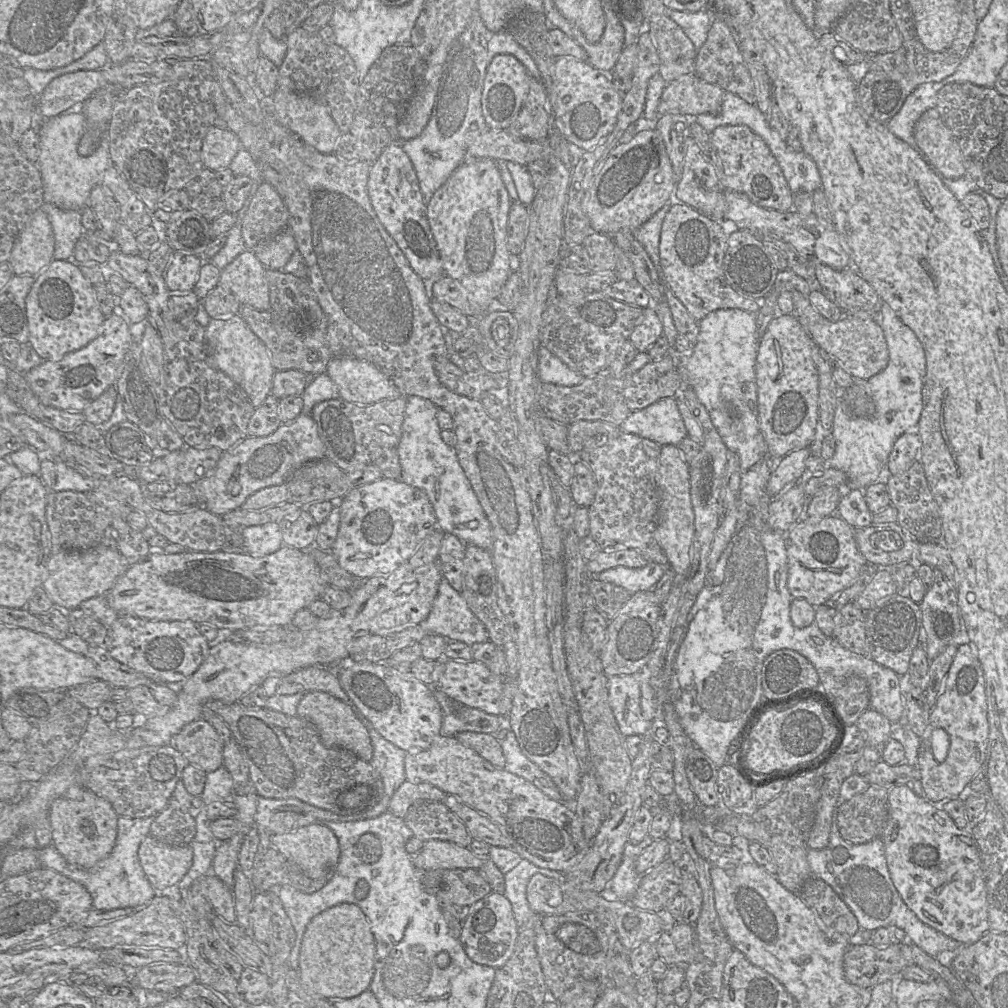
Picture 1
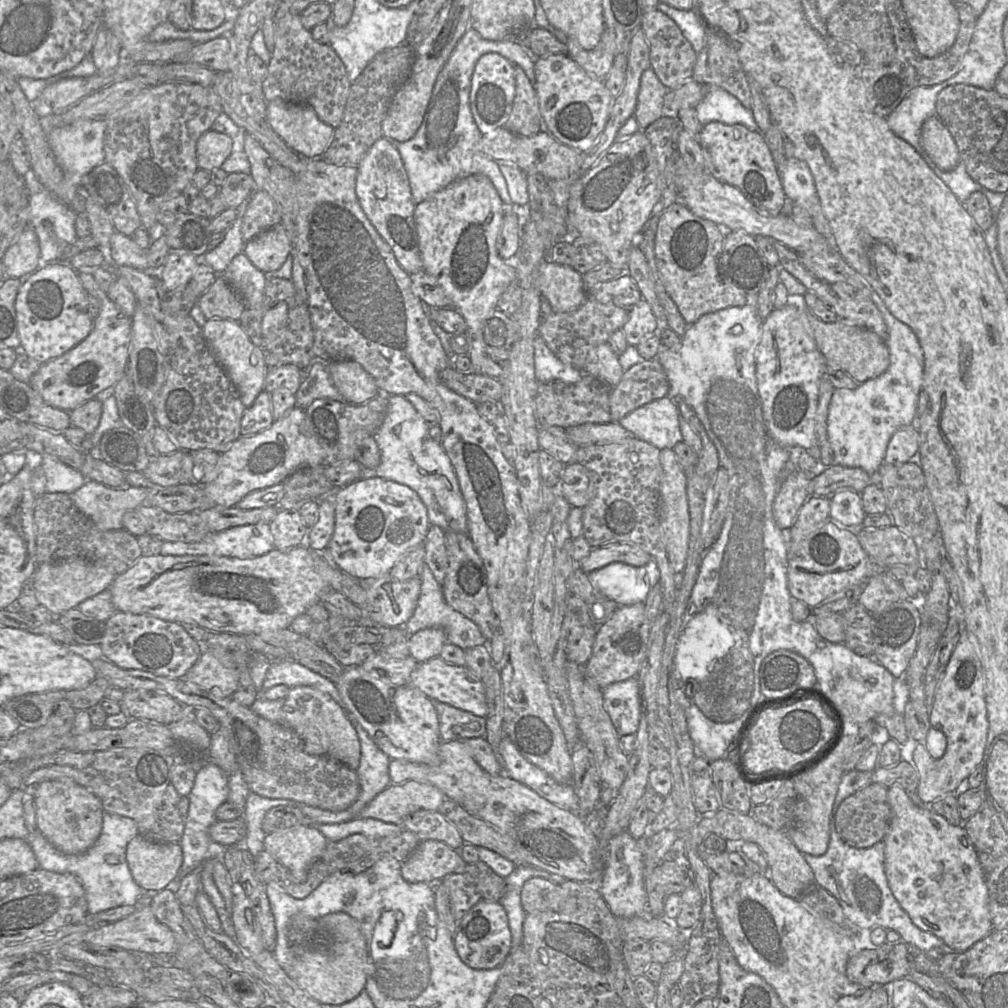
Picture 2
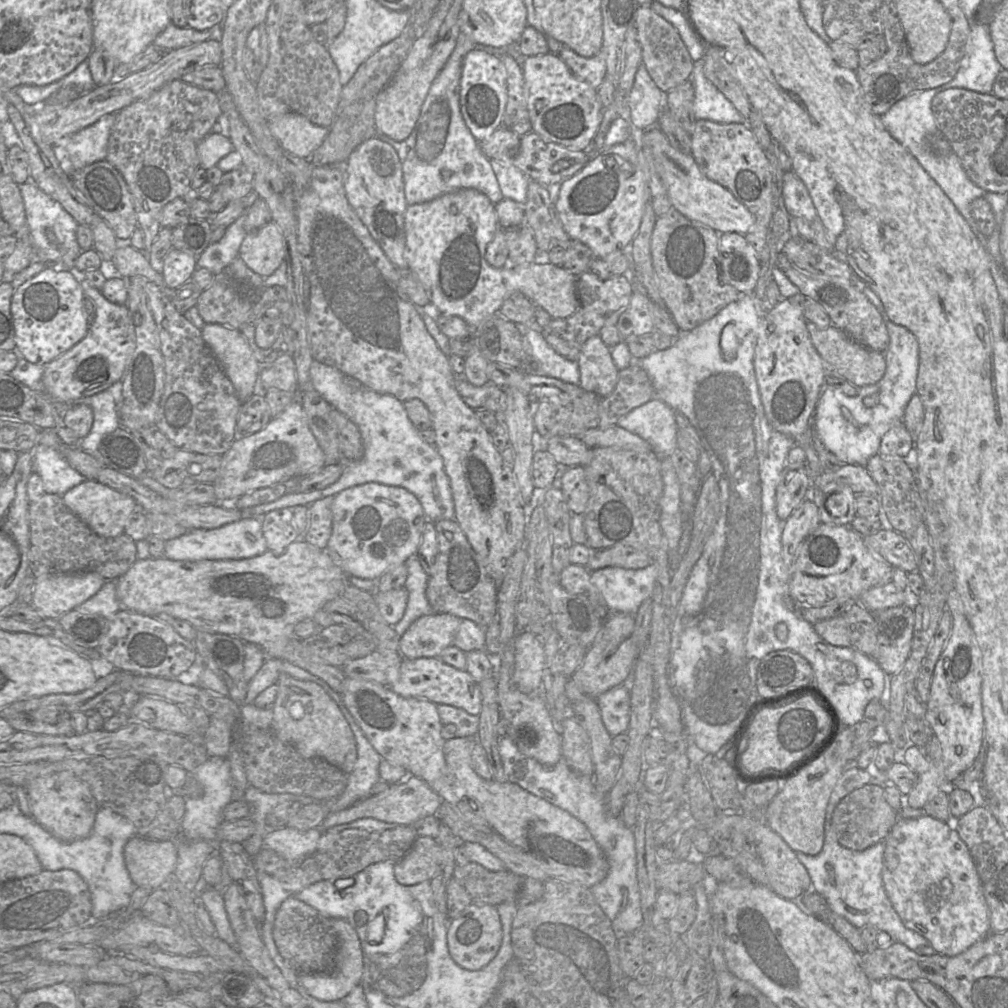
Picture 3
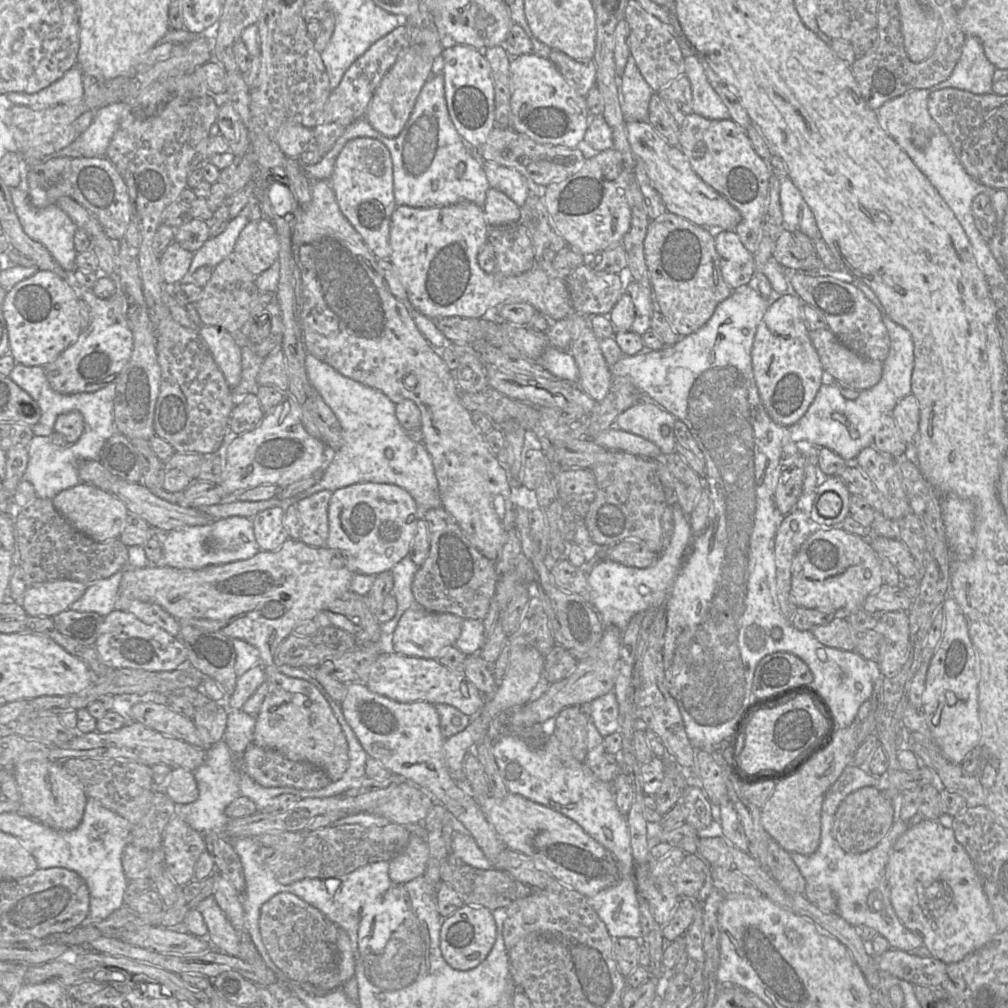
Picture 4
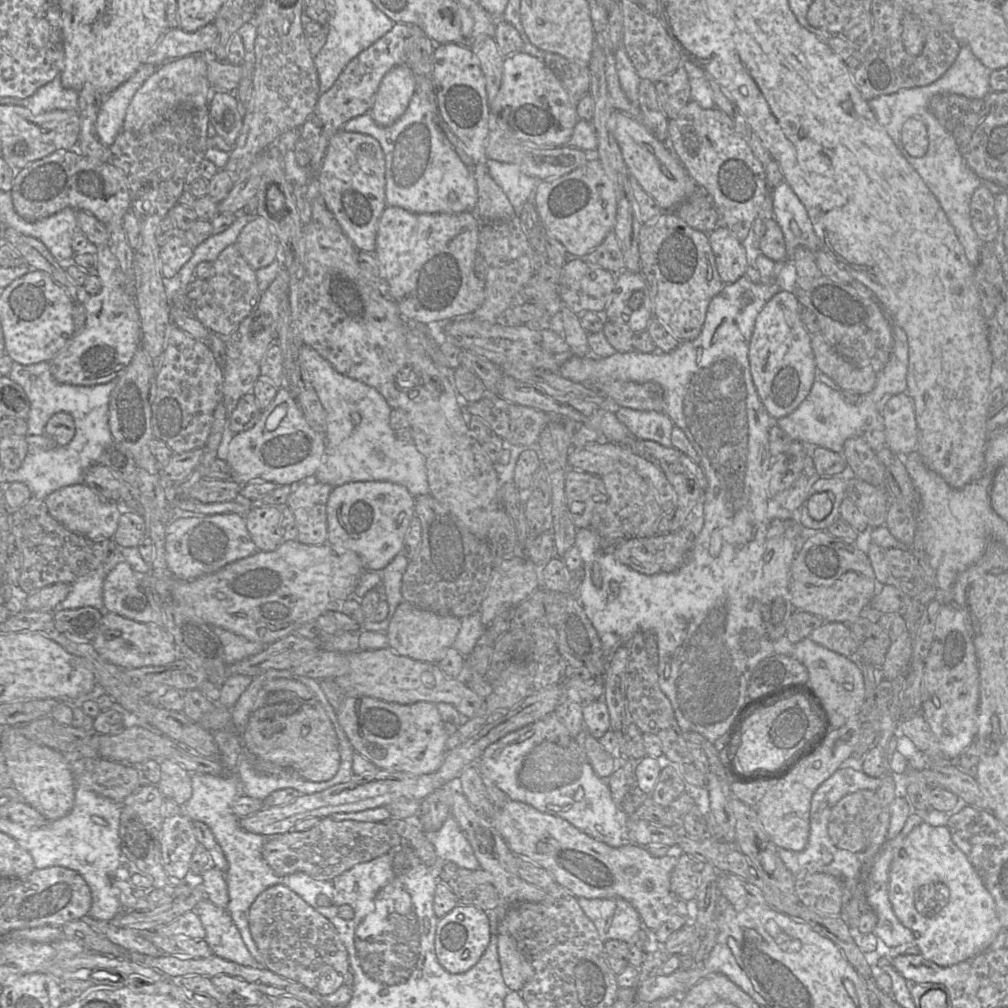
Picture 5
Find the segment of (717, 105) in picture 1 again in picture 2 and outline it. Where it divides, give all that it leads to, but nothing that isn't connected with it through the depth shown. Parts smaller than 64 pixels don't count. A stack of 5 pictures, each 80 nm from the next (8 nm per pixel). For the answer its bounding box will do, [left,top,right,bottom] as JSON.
[663,79,706,116]

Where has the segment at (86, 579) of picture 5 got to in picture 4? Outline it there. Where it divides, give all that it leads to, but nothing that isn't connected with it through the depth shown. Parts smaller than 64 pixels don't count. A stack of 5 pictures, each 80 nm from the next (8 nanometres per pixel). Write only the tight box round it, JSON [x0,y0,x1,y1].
[70,571,123,617]

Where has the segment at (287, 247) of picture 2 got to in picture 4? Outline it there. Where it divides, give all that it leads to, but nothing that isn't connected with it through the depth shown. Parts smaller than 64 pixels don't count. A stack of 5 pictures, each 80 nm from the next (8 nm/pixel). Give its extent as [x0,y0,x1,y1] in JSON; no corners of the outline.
[234,218,280,276]

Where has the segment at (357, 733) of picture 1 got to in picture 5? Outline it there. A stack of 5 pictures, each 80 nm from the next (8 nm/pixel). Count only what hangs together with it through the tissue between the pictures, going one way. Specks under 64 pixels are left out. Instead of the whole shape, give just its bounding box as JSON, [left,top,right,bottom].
[242,678,340,782]

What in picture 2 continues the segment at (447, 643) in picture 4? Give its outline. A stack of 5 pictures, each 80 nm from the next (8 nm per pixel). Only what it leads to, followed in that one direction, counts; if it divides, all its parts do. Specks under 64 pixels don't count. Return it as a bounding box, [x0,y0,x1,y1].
[408,627,447,663]

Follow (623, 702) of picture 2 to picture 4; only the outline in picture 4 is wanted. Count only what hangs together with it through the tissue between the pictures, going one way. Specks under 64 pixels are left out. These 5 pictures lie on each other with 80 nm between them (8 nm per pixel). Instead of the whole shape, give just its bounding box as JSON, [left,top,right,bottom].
[584,691,619,738]

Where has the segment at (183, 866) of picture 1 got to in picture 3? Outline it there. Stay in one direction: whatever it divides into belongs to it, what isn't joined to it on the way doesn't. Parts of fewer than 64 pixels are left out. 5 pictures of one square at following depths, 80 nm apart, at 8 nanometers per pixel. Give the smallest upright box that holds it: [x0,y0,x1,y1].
[123,835,177,889]

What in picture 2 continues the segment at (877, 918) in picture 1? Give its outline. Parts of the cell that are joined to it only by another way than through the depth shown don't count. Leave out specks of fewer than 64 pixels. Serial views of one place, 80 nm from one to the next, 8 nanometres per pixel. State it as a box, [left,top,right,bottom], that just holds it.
[803,769,945,952]

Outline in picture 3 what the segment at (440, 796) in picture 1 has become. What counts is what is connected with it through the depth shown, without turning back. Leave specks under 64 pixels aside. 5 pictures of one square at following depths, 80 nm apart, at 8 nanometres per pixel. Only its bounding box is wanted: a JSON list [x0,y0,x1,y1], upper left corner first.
[315,776,442,832]

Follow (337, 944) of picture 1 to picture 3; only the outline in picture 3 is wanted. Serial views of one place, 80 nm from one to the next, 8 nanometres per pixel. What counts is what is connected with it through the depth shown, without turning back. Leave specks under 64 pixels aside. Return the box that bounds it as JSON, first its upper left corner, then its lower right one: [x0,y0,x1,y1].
[297,919,363,1001]

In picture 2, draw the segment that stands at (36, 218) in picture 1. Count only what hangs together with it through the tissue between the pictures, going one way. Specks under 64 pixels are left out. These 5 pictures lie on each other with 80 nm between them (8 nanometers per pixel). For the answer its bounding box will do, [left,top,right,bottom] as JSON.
[1,227,41,279]

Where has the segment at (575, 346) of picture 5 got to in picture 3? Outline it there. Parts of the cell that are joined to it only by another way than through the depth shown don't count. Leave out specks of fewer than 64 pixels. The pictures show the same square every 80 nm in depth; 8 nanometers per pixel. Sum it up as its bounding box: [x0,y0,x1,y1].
[577,335,620,397]

